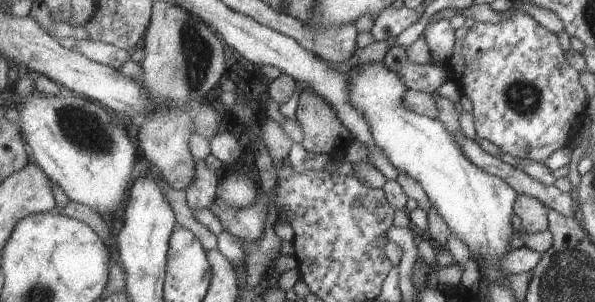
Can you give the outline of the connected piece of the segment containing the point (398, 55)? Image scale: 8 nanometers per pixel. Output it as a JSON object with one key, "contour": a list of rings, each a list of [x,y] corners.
{"contour":[[[401,45],[392,46],[389,49],[384,64],[404,80],[409,90],[434,94],[442,84],[451,80],[449,70],[445,65],[440,63],[414,64],[408,60],[406,48]]]}

